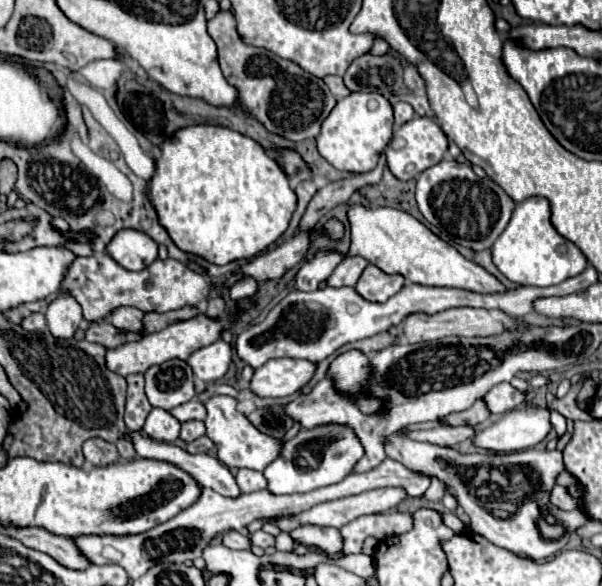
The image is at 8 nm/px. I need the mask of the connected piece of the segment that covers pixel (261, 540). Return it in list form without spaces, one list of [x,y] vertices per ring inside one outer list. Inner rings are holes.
[[[262,530],[254,532],[254,534],[250,536],[250,540],[252,540],[252,544],[256,544],[256,546],[260,546],[260,548],[268,548],[268,546],[274,546],[274,542],[276,542],[272,534],[266,534],[266,532],[262,532]]]

